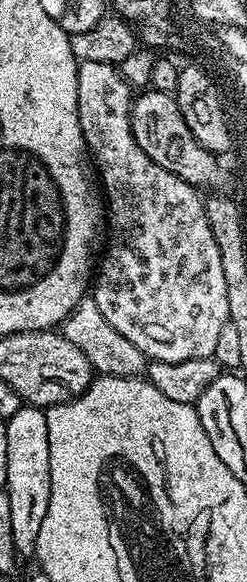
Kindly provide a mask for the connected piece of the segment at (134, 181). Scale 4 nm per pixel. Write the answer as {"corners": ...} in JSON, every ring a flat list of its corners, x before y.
{"corners":[[82,62,77,67,77,123,81,129,81,135,85,138,88,153,97,161,96,173,99,175,100,185,103,187,103,198,107,203,107,230,109,226,109,243,105,246,105,255,100,255,99,265,95,270,95,277,91,282,91,296,103,312,103,320,119,332,119,336,127,336,143,352,146,359,154,362,178,362,179,360,199,360,200,358,212,358,215,352,215,343,223,324,229,322,229,305,227,304,227,280,223,280,223,260,219,260,219,244,215,244,215,236,211,232,211,224,207,220,207,212,202,195,189,182,184,182,179,176,167,172,167,168,159,168,143,148,135,140,131,132,131,108,133,107,134,91,125,82,124,76,118,67,111,64,91,64]]}

